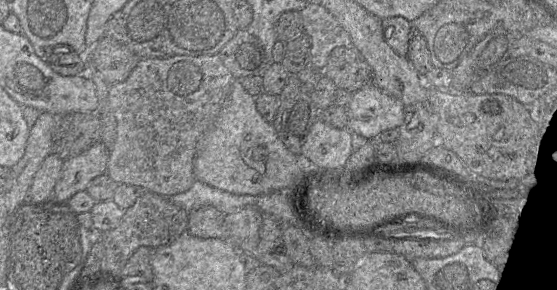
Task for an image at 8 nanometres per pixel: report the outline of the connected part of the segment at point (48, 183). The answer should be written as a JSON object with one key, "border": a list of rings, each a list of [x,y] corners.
{"border":[[[54,153],[44,160],[34,176],[26,203],[44,205],[53,198],[54,187],[60,177],[63,163],[64,160]]]}

